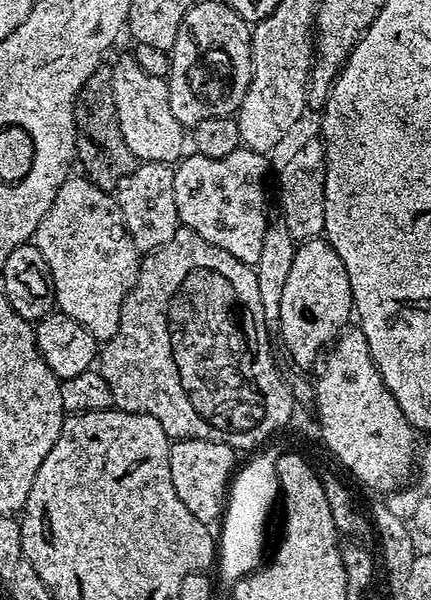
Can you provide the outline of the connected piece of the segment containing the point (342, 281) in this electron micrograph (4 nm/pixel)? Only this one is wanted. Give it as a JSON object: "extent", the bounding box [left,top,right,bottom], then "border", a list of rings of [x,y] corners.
{"extent":[280,238,354,368],"border":[[[322,238],[299,243],[280,304],[280,332],[286,335],[291,358],[302,368],[317,361],[351,323],[354,311],[348,270],[344,270],[344,262],[333,245]]]}

